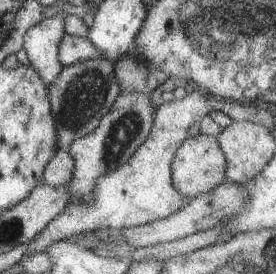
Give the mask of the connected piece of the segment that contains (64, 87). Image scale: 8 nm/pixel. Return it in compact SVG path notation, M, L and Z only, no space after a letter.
M104 58L63 67L58 79L49 87L48 97L57 131L58 150L68 149L75 139L91 134L121 94L121 87L115 78L115 66Z

